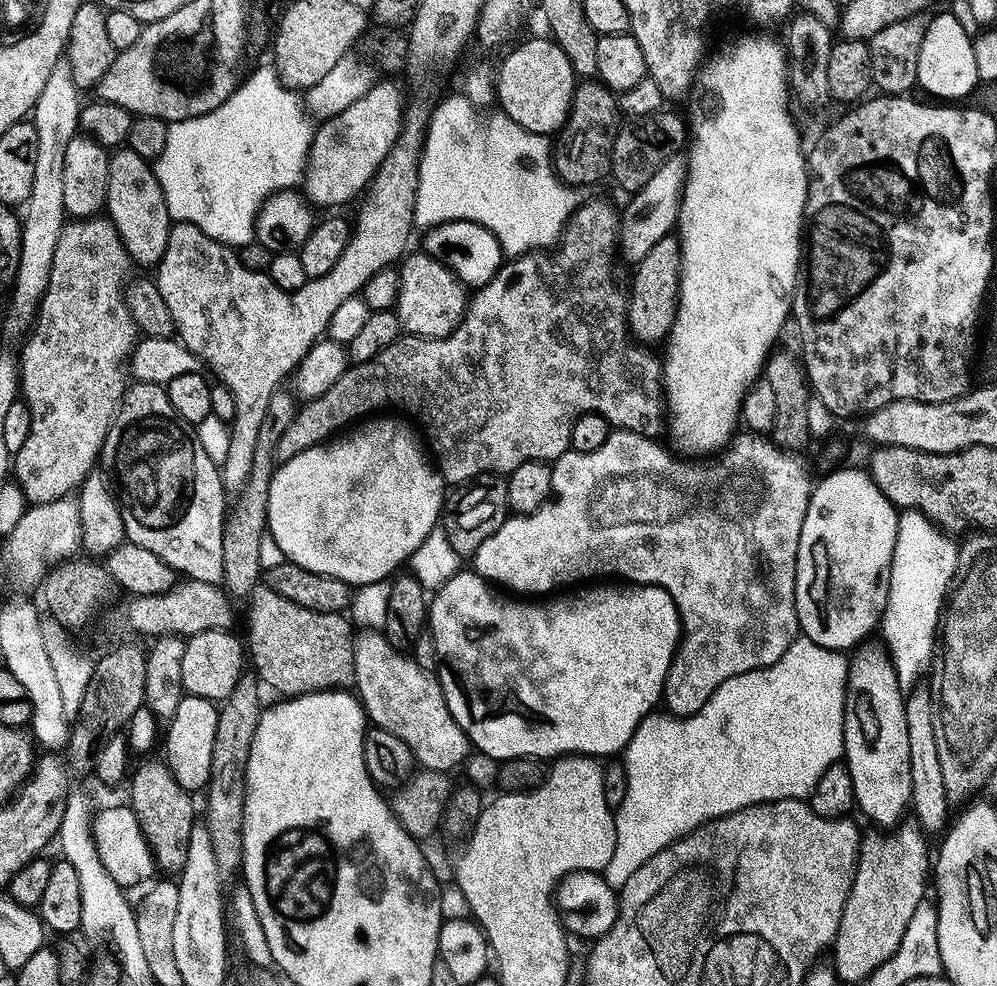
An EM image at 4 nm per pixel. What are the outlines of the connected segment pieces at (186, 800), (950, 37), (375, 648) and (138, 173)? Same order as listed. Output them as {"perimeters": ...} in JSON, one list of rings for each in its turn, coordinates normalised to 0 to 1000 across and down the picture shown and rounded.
{"perimeters":[[[[148,771],[136,784],[131,784],[132,811],[130,818],[137,828],[138,838],[152,863],[155,879],[164,886],[180,886],[187,874],[187,858],[191,858],[191,842],[199,834],[193,816],[194,804],[183,801],[168,774]]],[[[947,12],[944,16],[935,16],[931,22],[929,30],[929,39],[925,41],[925,51],[921,53],[921,79],[920,86],[925,90],[928,89],[935,97],[944,97],[944,102],[947,103],[963,103],[966,99],[974,98],[984,84],[984,79],[981,75],[980,64],[977,59],[976,38],[971,37],[971,32],[967,29],[967,24],[959,16],[954,16],[953,13]]],[[[358,640],[353,650],[353,658],[355,659],[355,682],[357,684],[355,702],[361,713],[365,715],[366,727],[376,737],[403,748],[403,753],[411,757],[417,774],[422,780],[448,784],[452,784],[453,779],[460,780],[471,766],[471,756],[469,746],[461,739],[459,732],[455,732],[447,716],[447,708],[440,689],[434,683],[423,680],[423,675],[419,675],[419,671],[414,669],[412,664],[395,656],[385,646],[384,640]]],[[[121,148],[108,159],[108,192],[104,202],[107,222],[112,224],[128,251],[133,269],[160,267],[175,226],[166,209],[166,197],[156,180],[155,169],[132,150]]]]}

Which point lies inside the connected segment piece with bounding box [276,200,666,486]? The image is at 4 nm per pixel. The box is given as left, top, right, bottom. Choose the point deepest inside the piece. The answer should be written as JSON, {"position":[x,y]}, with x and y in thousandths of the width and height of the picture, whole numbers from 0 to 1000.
{"position":[548,346]}

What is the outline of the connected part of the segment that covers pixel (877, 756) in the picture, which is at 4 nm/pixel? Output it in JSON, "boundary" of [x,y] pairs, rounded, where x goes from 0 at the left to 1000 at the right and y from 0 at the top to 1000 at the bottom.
{"boundary":[[[868,651],[854,662],[853,672],[851,675],[851,699],[849,700],[849,708],[847,709],[847,765],[846,770],[853,781],[853,789],[857,789],[857,805],[859,806],[858,818],[864,819],[873,831],[876,837],[882,838],[887,842],[894,842],[908,831],[908,826],[912,823],[915,813],[915,798],[913,797],[913,748],[909,748],[909,720],[907,719],[908,703],[903,703],[904,687],[900,686],[895,669],[891,666],[891,659],[886,652]]]}

